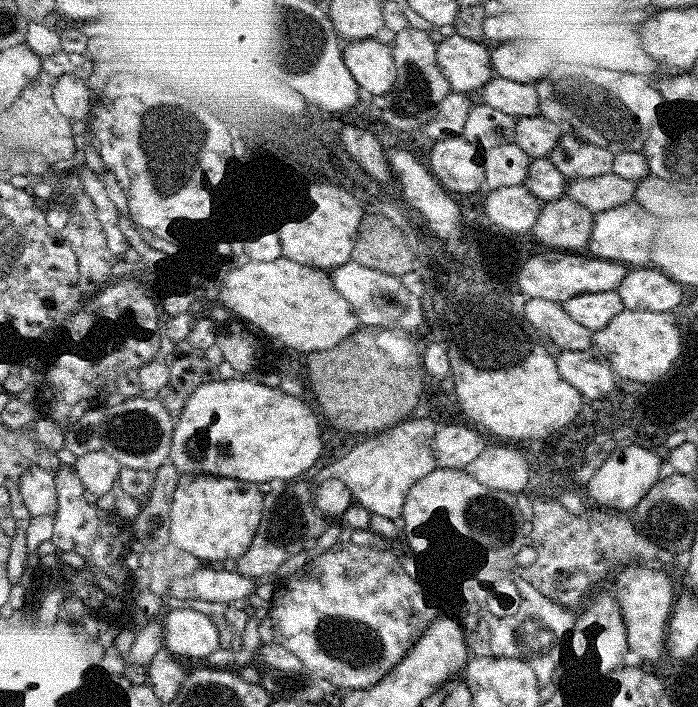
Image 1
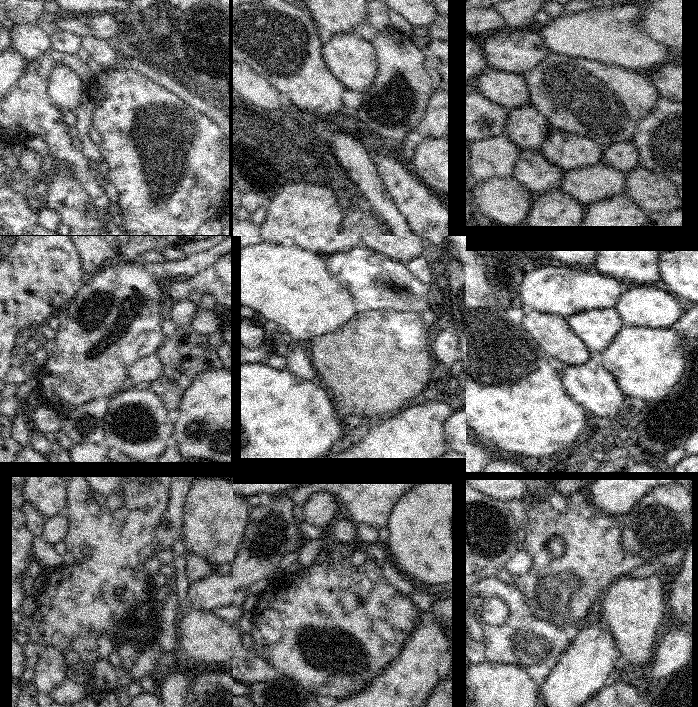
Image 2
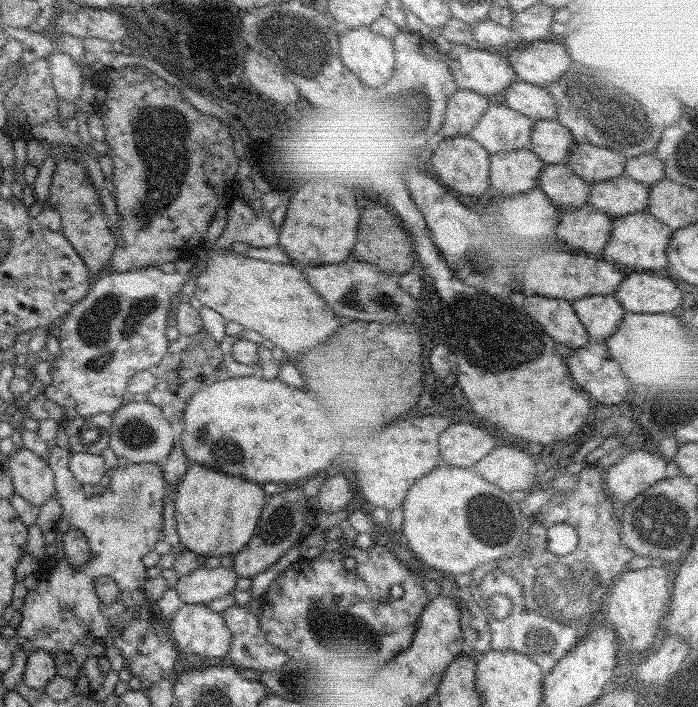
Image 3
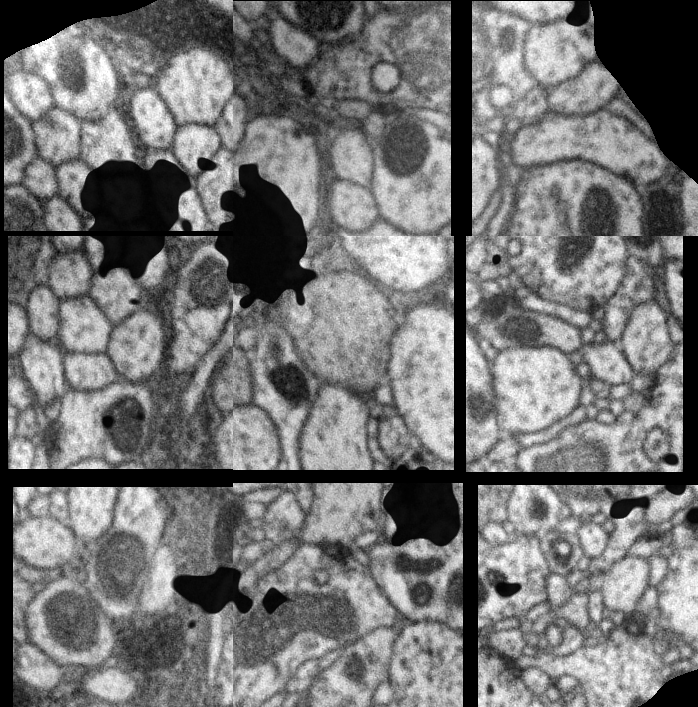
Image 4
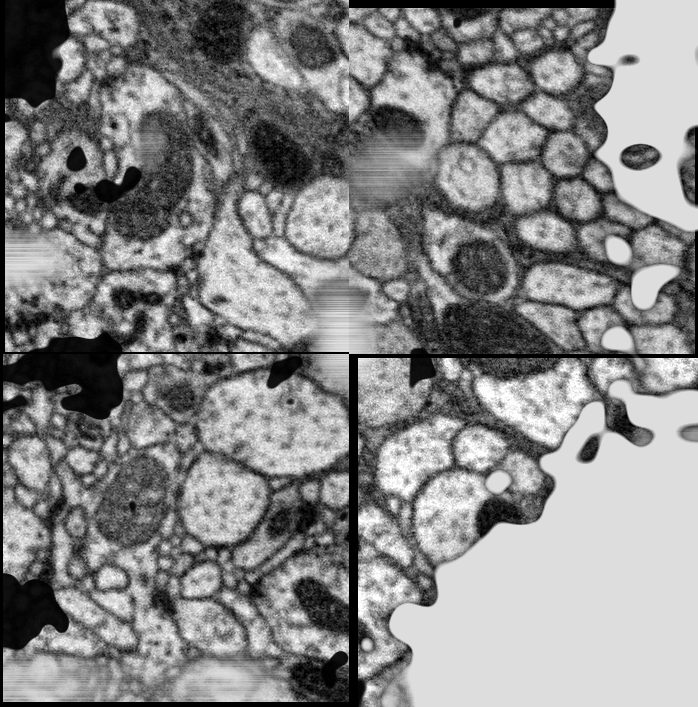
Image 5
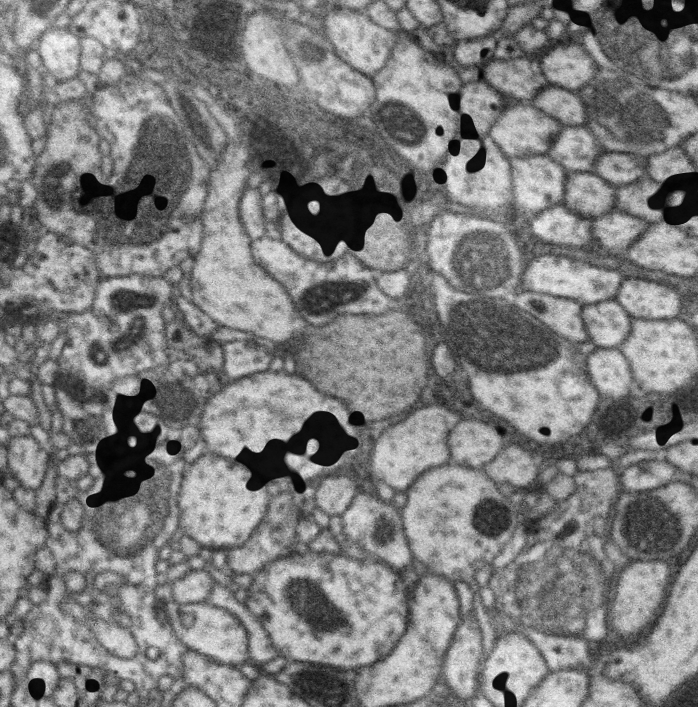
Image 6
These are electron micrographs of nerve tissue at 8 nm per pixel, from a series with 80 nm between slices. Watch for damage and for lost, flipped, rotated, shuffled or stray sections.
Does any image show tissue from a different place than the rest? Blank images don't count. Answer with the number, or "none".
none

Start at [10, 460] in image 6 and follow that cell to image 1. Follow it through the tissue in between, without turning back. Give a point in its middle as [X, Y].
[38, 487]

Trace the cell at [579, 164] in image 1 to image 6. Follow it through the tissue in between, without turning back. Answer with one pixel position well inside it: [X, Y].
[616, 169]

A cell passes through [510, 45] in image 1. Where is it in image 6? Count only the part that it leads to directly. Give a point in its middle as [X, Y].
[568, 66]

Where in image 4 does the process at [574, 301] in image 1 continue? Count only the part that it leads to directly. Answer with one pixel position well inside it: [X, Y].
[194, 145]

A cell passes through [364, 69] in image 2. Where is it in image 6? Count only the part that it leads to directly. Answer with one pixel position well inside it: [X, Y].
[366, 47]

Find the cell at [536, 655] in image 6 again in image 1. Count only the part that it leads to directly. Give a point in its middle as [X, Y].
[506, 693]

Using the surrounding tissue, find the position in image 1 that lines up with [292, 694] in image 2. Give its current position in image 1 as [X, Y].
[306, 682]

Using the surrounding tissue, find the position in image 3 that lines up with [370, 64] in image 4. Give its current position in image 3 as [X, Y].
[581, 531]

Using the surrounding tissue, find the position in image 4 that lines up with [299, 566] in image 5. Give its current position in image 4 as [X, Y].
[549, 289]

